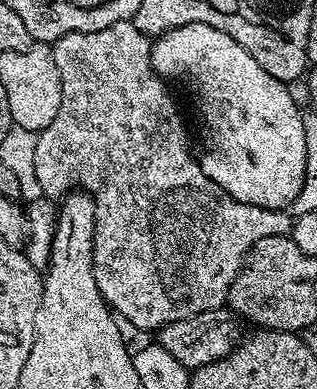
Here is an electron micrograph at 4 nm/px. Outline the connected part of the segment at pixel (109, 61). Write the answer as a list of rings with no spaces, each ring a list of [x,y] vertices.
[[[121,20],[112,26],[104,26],[104,30],[95,32],[77,32],[64,34],[64,38],[55,40],[52,47],[56,58],[56,70],[60,70],[60,110],[45,130],[38,133],[35,152],[36,180],[40,184],[43,197],[58,196],[62,198],[71,190],[81,190],[94,199],[94,273],[96,286],[107,304],[123,321],[127,320],[134,328],[151,328],[157,330],[168,322],[180,322],[180,318],[192,318],[192,314],[204,314],[214,308],[226,304],[226,295],[230,293],[232,282],[242,268],[243,259],[260,238],[269,236],[285,236],[292,227],[292,216],[281,208],[265,208],[236,202],[198,164],[198,157],[190,152],[190,140],[186,137],[186,128],[182,125],[182,116],[178,113],[178,104],[169,92],[167,81],[158,76],[152,66],[150,57],[151,37],[136,30],[133,20]]]

